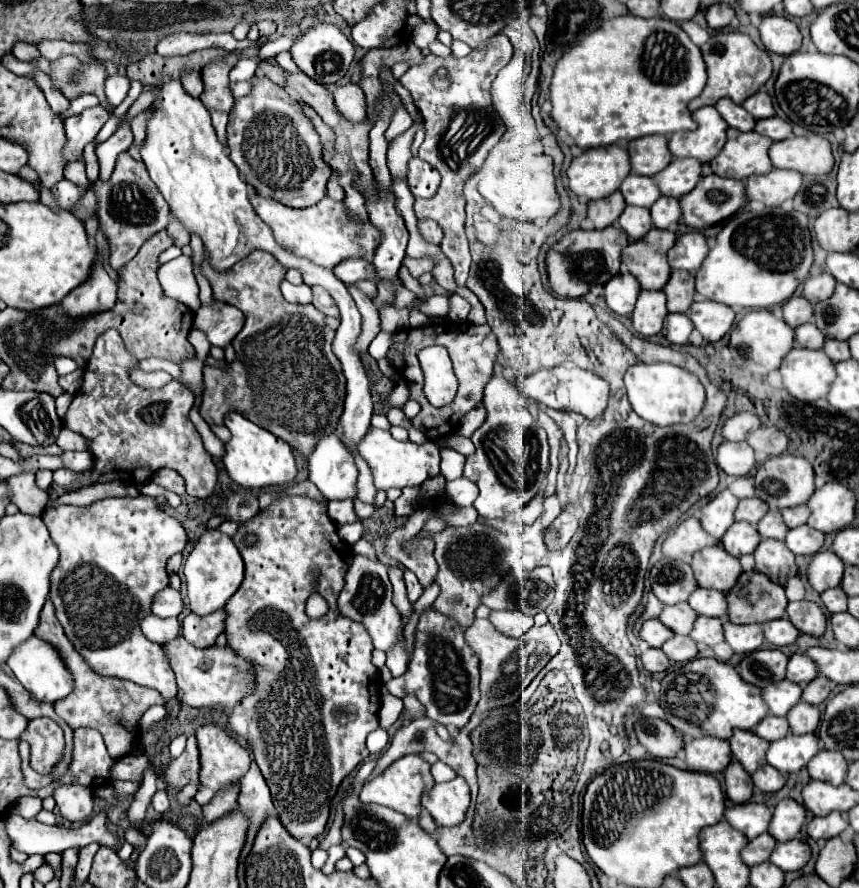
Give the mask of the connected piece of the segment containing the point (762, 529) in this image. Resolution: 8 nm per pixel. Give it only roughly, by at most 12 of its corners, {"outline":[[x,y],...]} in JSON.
{"outline":[[769,511],[757,523],[761,539],[783,539],[779,511]]}

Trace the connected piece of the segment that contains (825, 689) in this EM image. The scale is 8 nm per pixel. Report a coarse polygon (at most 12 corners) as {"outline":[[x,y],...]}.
{"outline":[[817,675],[805,685],[803,701],[819,705],[831,693],[831,681]]}

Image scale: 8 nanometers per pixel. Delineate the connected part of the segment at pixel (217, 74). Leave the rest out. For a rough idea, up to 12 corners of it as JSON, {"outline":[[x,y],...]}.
{"outline":[[227,53],[201,71],[201,101],[229,113],[235,101],[229,71],[239,57]]}

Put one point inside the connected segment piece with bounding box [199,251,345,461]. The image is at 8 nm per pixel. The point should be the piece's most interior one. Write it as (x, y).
(285, 378)

